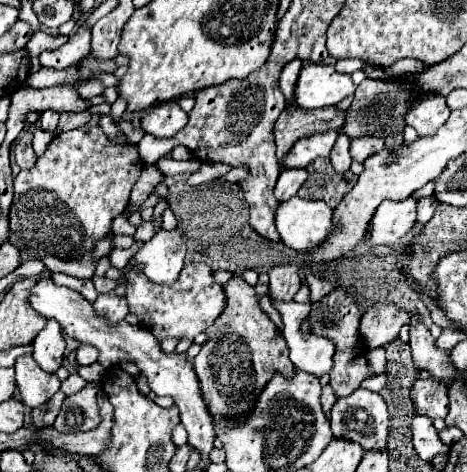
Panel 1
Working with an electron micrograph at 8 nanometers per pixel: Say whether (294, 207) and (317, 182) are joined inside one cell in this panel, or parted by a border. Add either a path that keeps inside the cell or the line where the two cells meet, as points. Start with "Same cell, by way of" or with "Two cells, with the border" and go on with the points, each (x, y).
Two cells, with the border (297, 196), (300, 196), (304, 199), (324, 201), (324, 203), (327, 203), (333, 210)

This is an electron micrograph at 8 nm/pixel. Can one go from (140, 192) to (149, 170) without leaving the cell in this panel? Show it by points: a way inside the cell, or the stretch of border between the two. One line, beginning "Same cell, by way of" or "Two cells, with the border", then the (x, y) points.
Same cell, by way of (143, 181)

